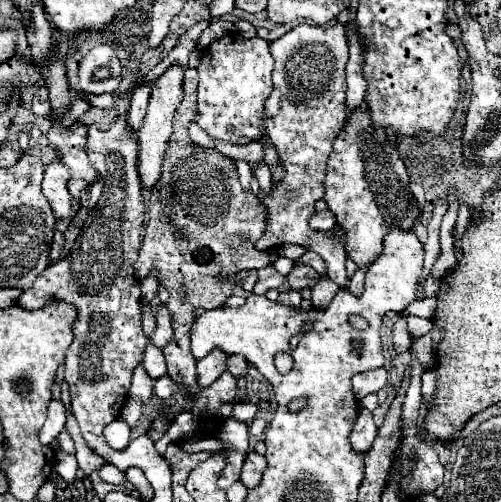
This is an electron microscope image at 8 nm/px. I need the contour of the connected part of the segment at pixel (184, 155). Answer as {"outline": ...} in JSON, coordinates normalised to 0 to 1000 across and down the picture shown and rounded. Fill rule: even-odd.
{"outline":[[[375,133],[367,141],[367,169],[363,169],[367,193],[347,225],[347,261],[343,261],[343,273],[339,273],[339,285],[331,297],[323,353],[303,373],[303,388],[299,388],[299,408],[295,408],[299,444],[291,452],[283,496],[279,496],[279,508],[275,508],[275,520],[267,532],[271,536],[311,532],[315,564],[327,568],[339,584],[331,612],[343,627],[347,671],[323,695],[331,723],[335,723],[335,747],[343,755],[359,759],[371,771],[371,779],[391,795],[383,823],[403,827],[403,823],[431,823],[447,803],[463,803],[475,783],[475,759],[463,751],[463,743],[447,739],[439,747],[439,755],[431,755],[415,775],[399,775],[399,767],[391,767],[391,715],[379,703],[379,651],[391,635],[387,616],[391,612],[407,612],[407,616],[443,612],[451,604],[451,596],[463,588],[467,568],[455,564],[455,556],[431,560],[435,548],[447,552],[455,544],[471,544],[483,536],[519,536],[519,532],[531,532],[535,524],[551,520],[555,508],[539,508],[527,500],[511,504],[507,484],[527,468],[535,424],[527,424],[527,408],[519,408],[519,396],[511,388],[483,380],[483,373],[475,365],[475,345],[459,329],[459,317],[439,309],[427,297],[407,297],[407,293],[387,289],[375,273],[375,245],[387,237],[387,225],[391,225],[391,173],[395,173],[395,141]]]}

